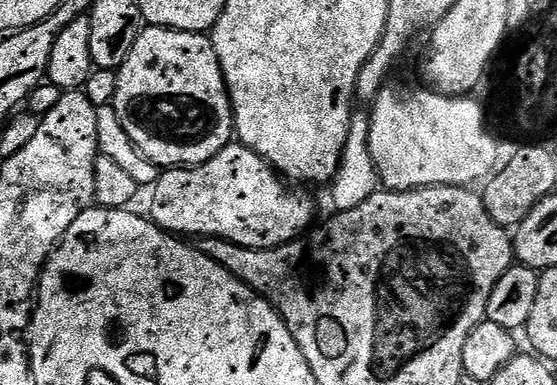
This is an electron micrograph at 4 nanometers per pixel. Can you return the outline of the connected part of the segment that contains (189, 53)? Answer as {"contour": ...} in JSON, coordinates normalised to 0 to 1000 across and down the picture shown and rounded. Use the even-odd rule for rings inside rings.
{"contour":[[[260,68],[248,106],[241,106],[241,127],[233,127],[226,158],[206,187],[205,213],[208,239],[197,275],[212,294],[212,314],[219,314],[219,335],[226,335],[233,366],[282,434],[352,434],[418,369],[417,265],[409,257],[391,138],[372,88]]]}

